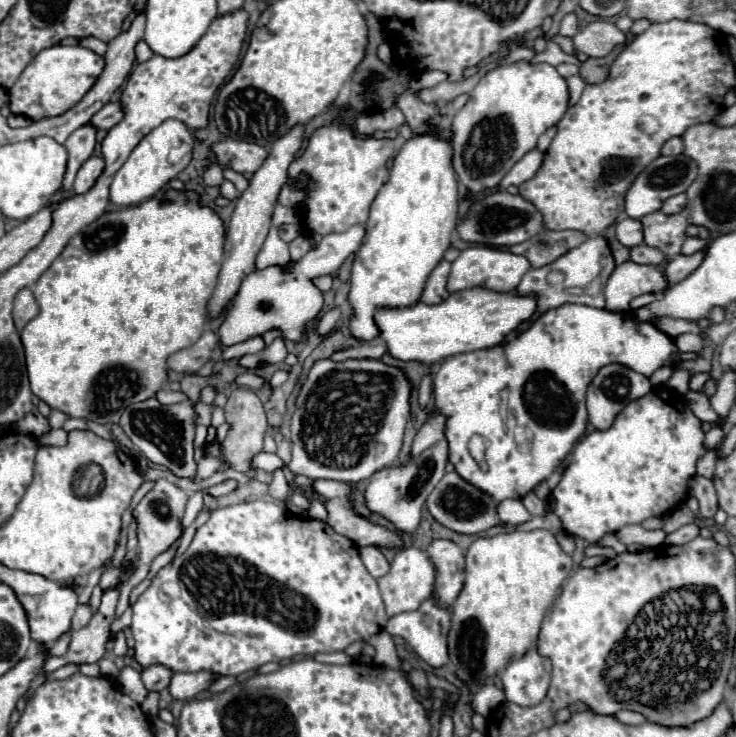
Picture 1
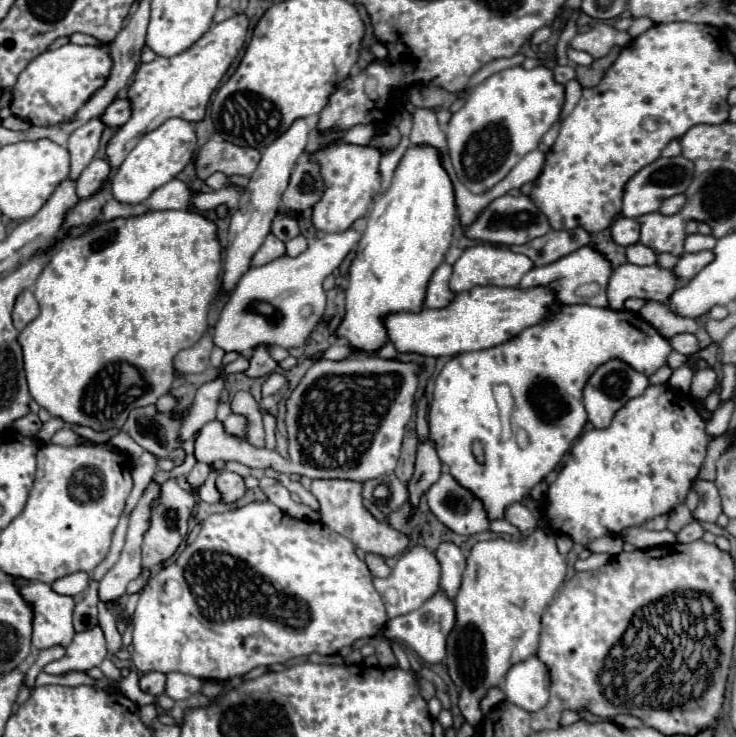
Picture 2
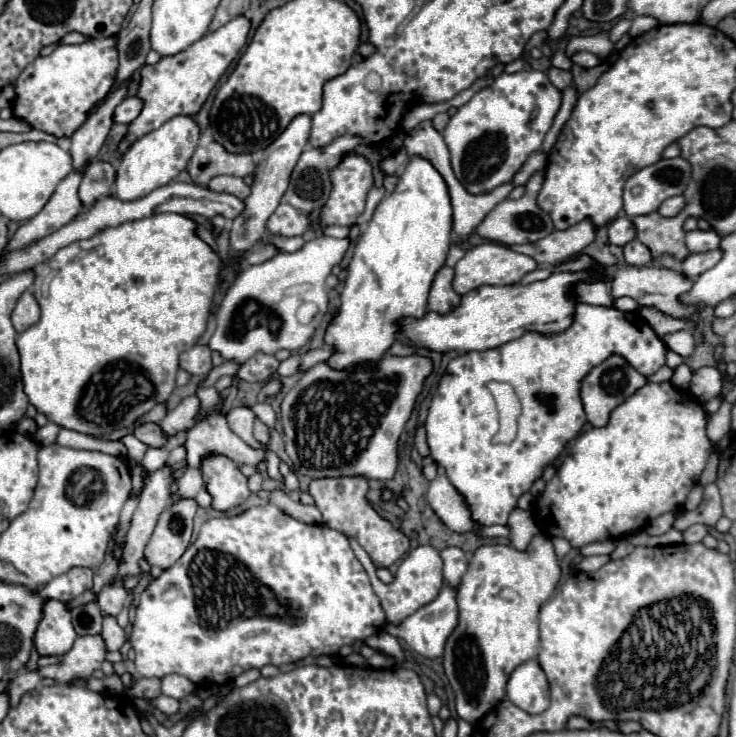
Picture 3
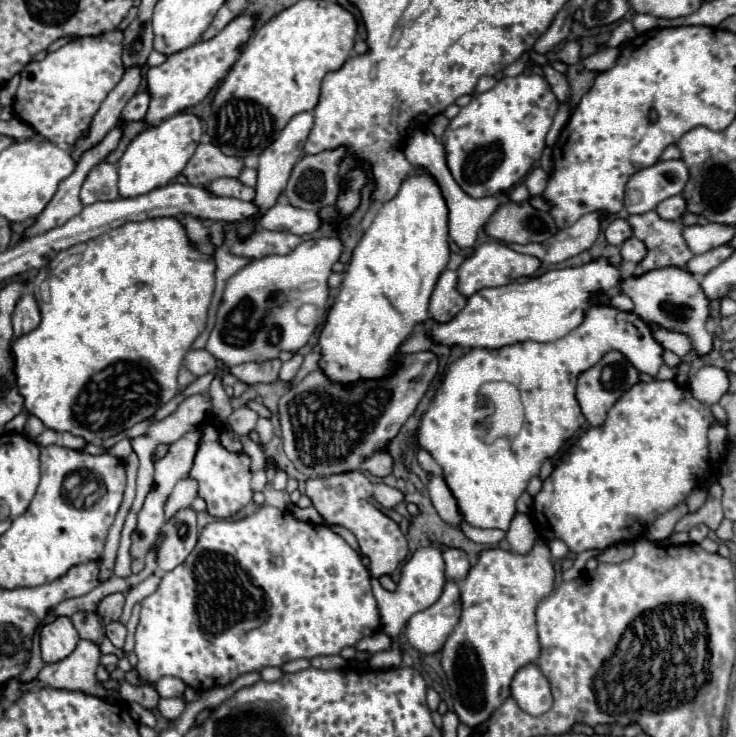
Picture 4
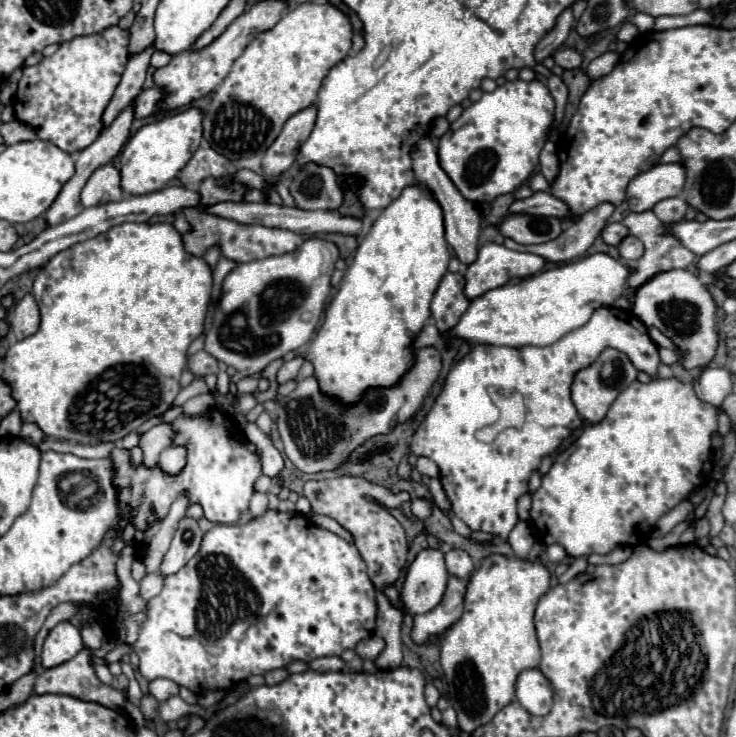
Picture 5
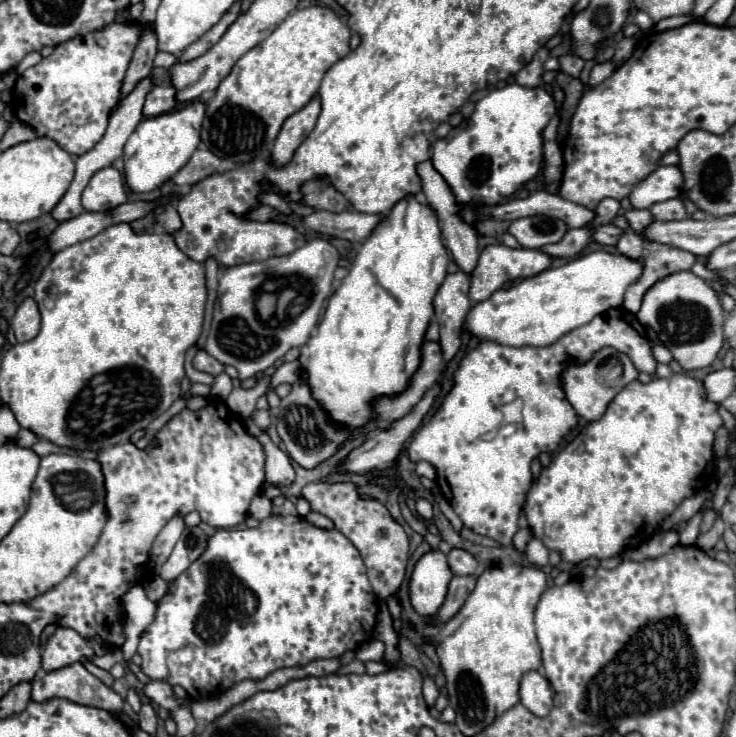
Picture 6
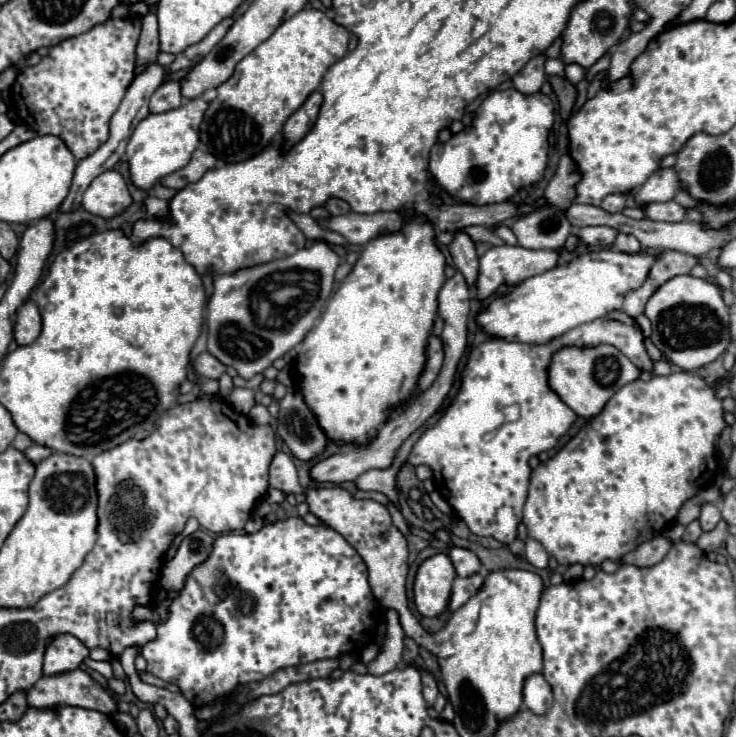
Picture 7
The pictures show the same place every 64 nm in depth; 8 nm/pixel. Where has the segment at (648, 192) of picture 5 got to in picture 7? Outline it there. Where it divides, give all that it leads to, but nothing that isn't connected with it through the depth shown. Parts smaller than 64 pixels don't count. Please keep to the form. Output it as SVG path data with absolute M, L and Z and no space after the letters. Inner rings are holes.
M660 168L638 188L634 198L642 206L650 202L668 202L674 198L678 186L676 172L672 168Z

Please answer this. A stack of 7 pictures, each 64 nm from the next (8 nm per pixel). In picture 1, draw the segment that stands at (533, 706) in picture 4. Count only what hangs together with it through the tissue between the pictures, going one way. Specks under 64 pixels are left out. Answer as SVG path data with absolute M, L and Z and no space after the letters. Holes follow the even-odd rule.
M532 648L524 658L514 660L502 674L504 694L508 702L518 706L536 706L546 698L550 688L552 664Z

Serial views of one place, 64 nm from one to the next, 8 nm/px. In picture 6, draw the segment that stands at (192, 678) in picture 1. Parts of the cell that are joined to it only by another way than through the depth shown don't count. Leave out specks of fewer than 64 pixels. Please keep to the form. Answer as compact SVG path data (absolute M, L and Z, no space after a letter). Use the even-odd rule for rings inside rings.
M151 680L144 686L142 694L154 704L154 706L162 706L168 710L168 696L172 696L172 688L168 682L161 680Z

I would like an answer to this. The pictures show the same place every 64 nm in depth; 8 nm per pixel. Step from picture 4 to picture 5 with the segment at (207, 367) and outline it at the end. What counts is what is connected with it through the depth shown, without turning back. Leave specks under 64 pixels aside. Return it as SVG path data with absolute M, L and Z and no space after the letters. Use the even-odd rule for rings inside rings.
M200 350L194 356L188 358L188 368L194 376L206 376L206 374L218 374L218 360L210 356L208 352Z

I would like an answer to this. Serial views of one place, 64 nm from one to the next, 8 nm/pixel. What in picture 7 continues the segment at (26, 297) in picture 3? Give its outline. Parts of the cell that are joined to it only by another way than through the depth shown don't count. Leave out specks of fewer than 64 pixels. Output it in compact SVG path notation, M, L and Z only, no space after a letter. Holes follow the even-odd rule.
M28 300L22 308L16 312L16 326L14 326L14 340L18 346L32 344L42 330L42 318L38 312L38 306Z

